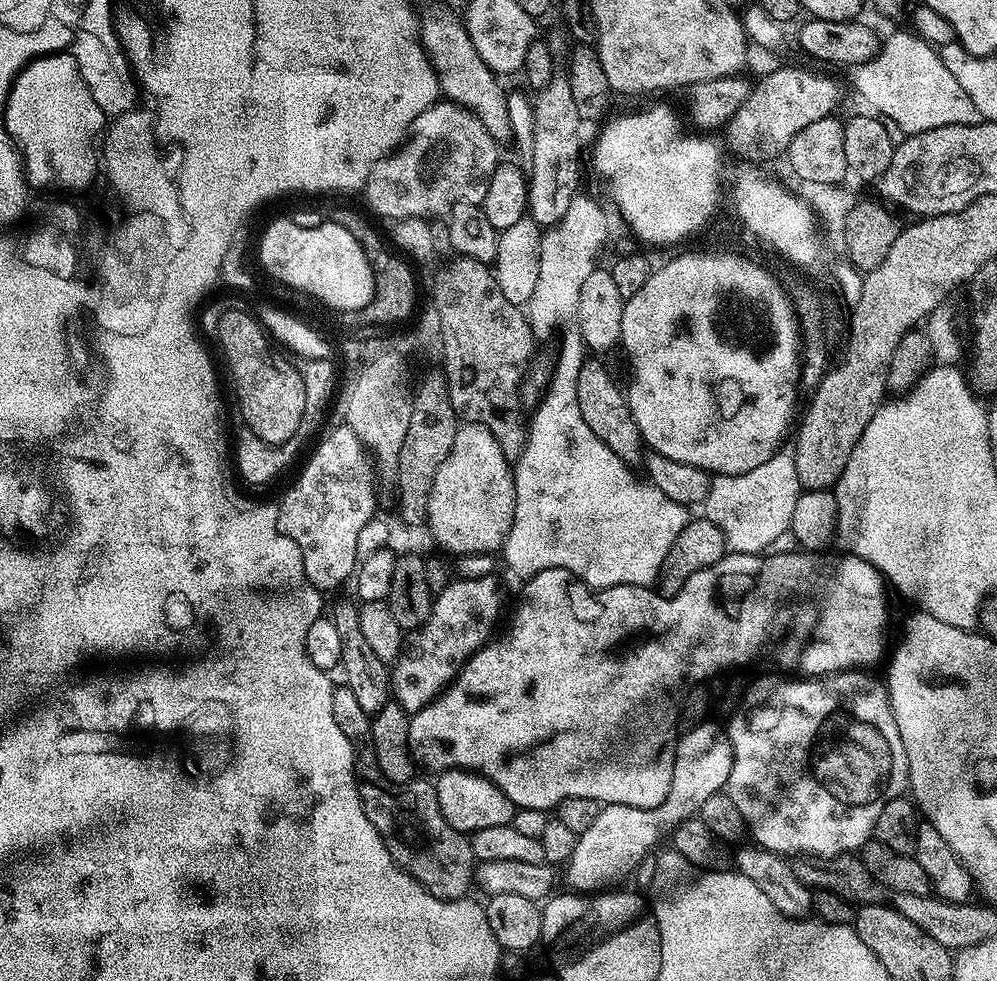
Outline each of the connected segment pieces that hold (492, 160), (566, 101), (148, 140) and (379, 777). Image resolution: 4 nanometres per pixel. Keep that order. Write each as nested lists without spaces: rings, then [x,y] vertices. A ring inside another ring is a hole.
[[[437,102],[414,118],[410,138],[370,170],[362,197],[388,222],[407,216],[440,218],[463,200],[483,205],[486,186],[502,160],[496,148],[498,141],[472,112],[451,102]]]
[[[553,74],[550,78],[548,85],[539,89],[535,93],[533,108],[533,168],[528,176],[528,212],[530,216],[537,221],[541,226],[551,226],[556,224],[562,218],[562,214],[566,214],[566,209],[570,207],[570,202],[578,195],[578,189],[576,188],[580,184],[580,127],[582,127],[582,121],[578,114],[577,108],[574,107],[574,97],[572,91],[570,91],[570,82],[567,75]]]
[[[133,110],[115,117],[116,128],[112,128],[112,136],[108,136],[108,172],[112,172],[112,180],[116,180],[116,188],[124,192],[124,200],[134,212],[136,210],[156,210],[158,216],[178,216],[178,204],[172,180],[166,176],[166,170],[160,166],[158,157],[161,151],[156,149],[152,116],[148,112]]]
[[[364,746],[356,752],[356,789],[364,807],[366,818],[370,818],[378,834],[384,839],[384,845],[390,850],[394,862],[399,868],[443,900],[463,900],[469,895],[468,887],[474,884],[474,857],[472,841],[467,835],[454,830],[442,818],[435,787],[428,786],[424,800],[404,797],[401,785],[390,782],[378,770],[371,747]]]

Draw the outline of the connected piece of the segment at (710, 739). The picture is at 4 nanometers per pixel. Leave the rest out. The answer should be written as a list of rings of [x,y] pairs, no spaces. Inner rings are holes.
[[[696,722],[689,732],[681,731],[676,742],[674,754],[674,778],[670,782],[670,794],[666,802],[653,808],[603,805],[589,828],[576,837],[574,854],[569,858],[566,871],[573,889],[580,894],[592,894],[603,889],[611,880],[628,876],[648,856],[648,851],[660,839],[671,837],[684,820],[693,819],[699,813],[706,798],[725,791],[734,766],[734,750],[728,737],[727,727],[721,724]]]

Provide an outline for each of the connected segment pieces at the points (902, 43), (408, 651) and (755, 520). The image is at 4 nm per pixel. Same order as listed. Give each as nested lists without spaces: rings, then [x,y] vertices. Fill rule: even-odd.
[[[894,32],[881,43],[881,49],[874,59],[859,65],[855,69],[854,84],[863,100],[877,113],[880,113],[891,125],[895,124],[905,135],[922,133],[946,125],[972,125],[981,123],[981,116],[975,105],[963,90],[954,75],[942,62],[939,51],[917,33]]]
[[[495,575],[453,579],[434,596],[424,625],[405,635],[404,644],[390,665],[390,679],[395,703],[408,713],[420,712],[432,703],[459,676],[466,661],[493,639],[492,627],[504,608],[504,596],[496,579]]]
[[[788,452],[776,453],[768,462],[756,466],[754,470],[740,475],[715,475],[709,483],[707,498],[702,505],[703,517],[713,522],[722,531],[724,547],[727,553],[754,553],[767,551],[783,533],[791,529],[794,507],[801,494],[795,455]]]

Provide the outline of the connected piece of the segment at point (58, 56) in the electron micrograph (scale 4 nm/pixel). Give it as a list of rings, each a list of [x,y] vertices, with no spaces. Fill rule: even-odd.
[[[70,52],[49,53],[41,56],[21,76],[9,103],[7,127],[21,141],[25,150],[26,163],[32,181],[36,184],[63,187],[79,187],[87,184],[93,173],[94,141],[102,121],[106,119],[103,110],[94,100],[90,88],[82,79],[78,64]]]

